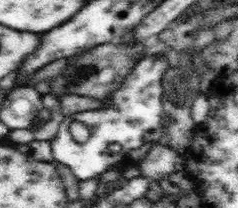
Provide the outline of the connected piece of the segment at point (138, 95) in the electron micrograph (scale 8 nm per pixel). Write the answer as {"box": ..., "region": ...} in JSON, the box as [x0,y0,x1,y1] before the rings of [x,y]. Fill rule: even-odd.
{"box":[50,56,168,180],"region":[[[164,56],[142,57],[126,76],[122,86],[108,94],[112,102],[98,110],[66,115],[56,136],[50,140],[53,160],[68,166],[78,180],[90,180],[108,170],[122,168],[120,164],[131,163],[128,157],[131,150],[136,150],[149,142],[158,143],[166,132],[162,124],[162,116],[165,114],[162,104],[162,76],[168,70],[168,66]],[[74,120],[83,122],[90,131],[90,137],[83,144],[73,140],[68,131]],[[110,144],[120,144],[122,149],[117,154],[110,154]]]}

